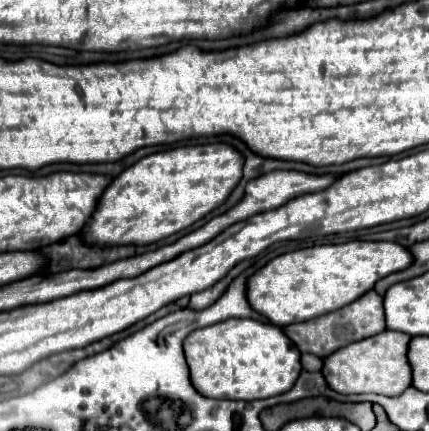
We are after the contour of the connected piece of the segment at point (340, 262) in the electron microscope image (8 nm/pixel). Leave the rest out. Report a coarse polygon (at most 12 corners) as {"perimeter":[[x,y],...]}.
{"perimeter":[[397,242],[293,250],[247,278],[275,326],[351,304],[413,262]]}

